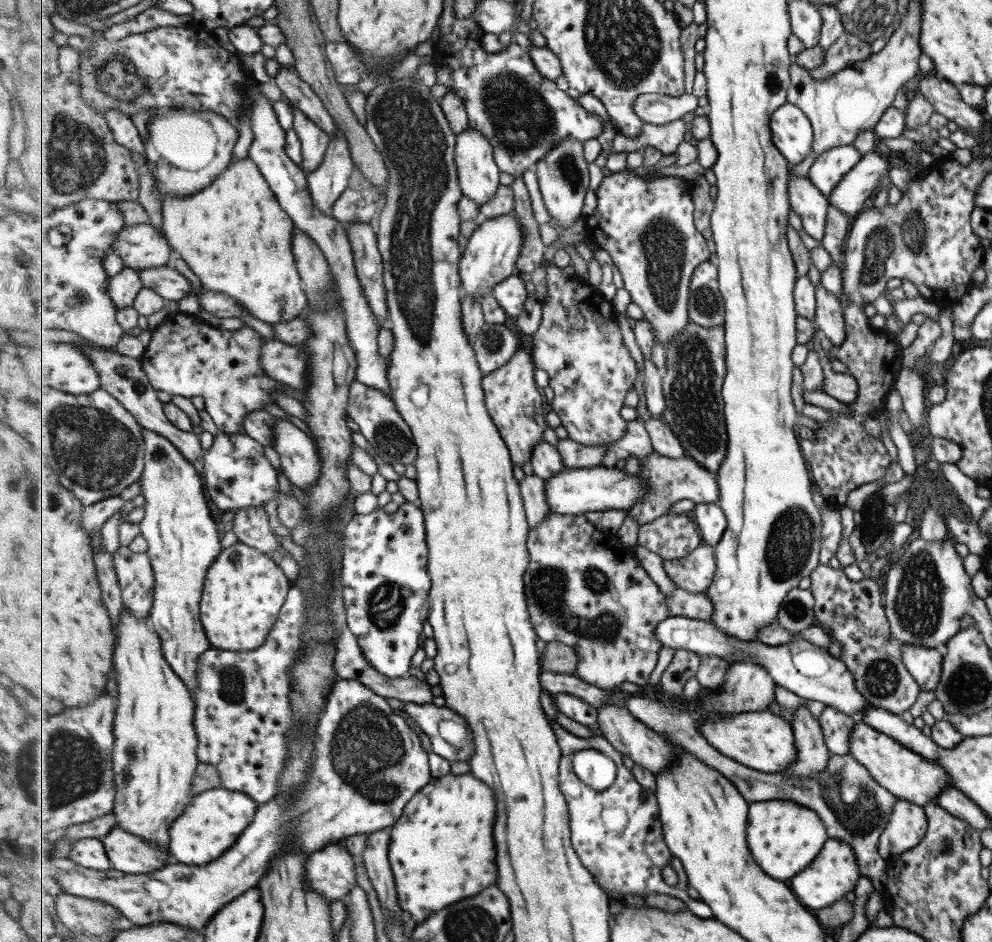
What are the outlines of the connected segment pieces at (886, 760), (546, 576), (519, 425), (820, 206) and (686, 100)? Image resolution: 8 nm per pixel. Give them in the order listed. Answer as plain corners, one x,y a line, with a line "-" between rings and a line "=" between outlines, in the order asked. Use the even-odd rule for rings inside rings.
857,717
854,718
854,730
848,739
850,740
848,754
868,770
876,783
896,798
902,798
922,808
925,804
933,803
934,798
942,790
952,786
952,778
940,764
930,762
890,736
873,730
865,723
861,723
=
553,513
545,518
537,528
530,529
528,548
531,562
525,575
527,606
532,623
538,633
538,638
546,643
559,641
574,648
579,657
579,666
575,674
584,681
594,684
603,690
617,690
623,682
632,682
640,687
645,687
649,684
651,675
654,674
655,666
657,666
659,652
661,652
662,647
662,642
659,640
656,630
658,630
658,624
671,617
671,611
666,601
666,594
659,588
656,579
647,574
647,570
639,562
640,560
636,555
637,550
635,550
634,546
627,546
627,543
621,542
615,534
611,534
611,530
595,528
585,513
580,515
=
519,348
504,367
485,375
482,382
490,415
510,449
514,465
520,467
531,462
533,451
543,442
543,433
549,428
545,420
545,396
539,392
535,382
536,364
533,364
533,359
527,350
=
790,176
790,203
809,238
821,242
826,234
827,199
807,177
=
641,94
635,102
635,112
647,124
664,125
683,118
685,114
694,112
699,107
699,100
695,94
685,94
679,98
667,100
663,94

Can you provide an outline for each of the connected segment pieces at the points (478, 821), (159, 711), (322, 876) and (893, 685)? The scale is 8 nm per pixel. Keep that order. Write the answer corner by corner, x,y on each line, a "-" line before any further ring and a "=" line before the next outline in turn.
467,772
462,775
448,774
443,777
434,777
431,782
423,787
404,808
402,817
398,820
398,823
390,828
390,863
396,878
397,890
399,893
401,908
405,910
406,917
410,917
411,920
419,924
425,924
429,920
429,916
433,916
433,913
443,911
443,908
449,908
450,904
459,902
466,899
467,896
475,896
479,892
483,892
485,888
489,888
491,884
495,884
499,878
499,868
497,868
497,850
495,850
495,836
493,836
493,830
495,830
495,822
497,822
498,798
495,791
484,781
479,780
473,773
=
127,606
122,608
118,624
118,646
114,664
118,682
118,705
115,723
114,771
117,795
114,814
117,827
142,836
170,852
170,828
193,800
194,778
201,764
198,759
199,739
194,725
196,702
187,685
177,676
166,659
162,638
152,627
151,620
140,619
=
345,840
328,844
308,858
310,885
330,903
344,900
357,886
355,861
=
818,564
818,567
810,573
809,579
811,580
809,592
814,595
815,623
824,626
826,631
830,632
832,640
841,646
838,659
852,674
855,690
861,694
869,706
900,716
901,713
908,710
920,690
902,663
900,655
902,644
890,633
877,584
869,578
851,582
846,578
842,569
835,570
821,564

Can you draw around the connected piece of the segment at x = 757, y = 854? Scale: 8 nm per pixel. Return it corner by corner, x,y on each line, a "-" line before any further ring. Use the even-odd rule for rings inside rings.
785,799
750,803
748,844
755,860
772,877
793,879
817,858
828,838
823,820
813,809

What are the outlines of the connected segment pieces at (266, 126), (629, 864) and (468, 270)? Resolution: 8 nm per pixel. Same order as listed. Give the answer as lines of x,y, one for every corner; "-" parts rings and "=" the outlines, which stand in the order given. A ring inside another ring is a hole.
249,83
248,89
252,88
253,94
248,99
248,106
252,113
252,127
254,130
254,141
250,148
249,157
261,169
263,176
270,184
271,190
279,199
282,207
291,216
296,224
296,228
304,232
308,237
319,243
322,251
330,264
331,273
338,283
342,303
346,308
348,320
348,335
350,343
354,346
356,357
359,361
357,370
357,381
363,384
377,387
386,392
392,398
390,387
390,359
379,354
378,338
381,328
378,325
375,313
371,310
363,292
361,281
359,280
356,264
354,261
354,250
352,242
348,237
347,225
337,220
332,214
323,212
313,200
310,184
307,178
308,173
302,169
287,153
286,130
282,127
278,114
274,110
274,104
269,102
269,98
261,92
258,86
260,83
=
548,717
551,726
558,737
559,746
562,748
560,762
560,787
566,796
570,812
572,843
578,852
582,863
594,874
598,883
605,892
616,891
622,896
635,894
645,897
652,892
666,894
679,898
697,917
713,919
714,914
705,901
689,896
690,880
683,861
681,861
681,880
677,886
665,884
663,868
677,857
667,846
666,837
660,816
659,797
636,779
632,769
625,768
623,753
611,744
602,734
592,737
580,737
563,728
558,721
-
595,749
616,762
618,775
611,787
600,791
591,785
585,784
575,772
574,756
582,750
=
516,212
487,219
477,227
460,262
464,295
482,300
487,294
491,294
498,284
518,273
517,261
521,258
521,251
526,242
523,240
525,239
523,229
524,226

